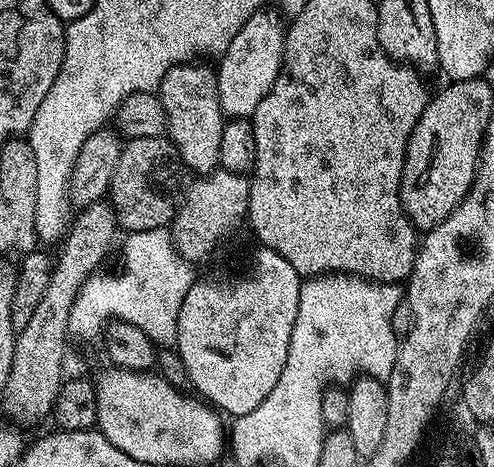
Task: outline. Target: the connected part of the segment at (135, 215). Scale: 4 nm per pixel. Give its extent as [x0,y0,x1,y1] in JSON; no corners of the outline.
[110,137,186,232]

